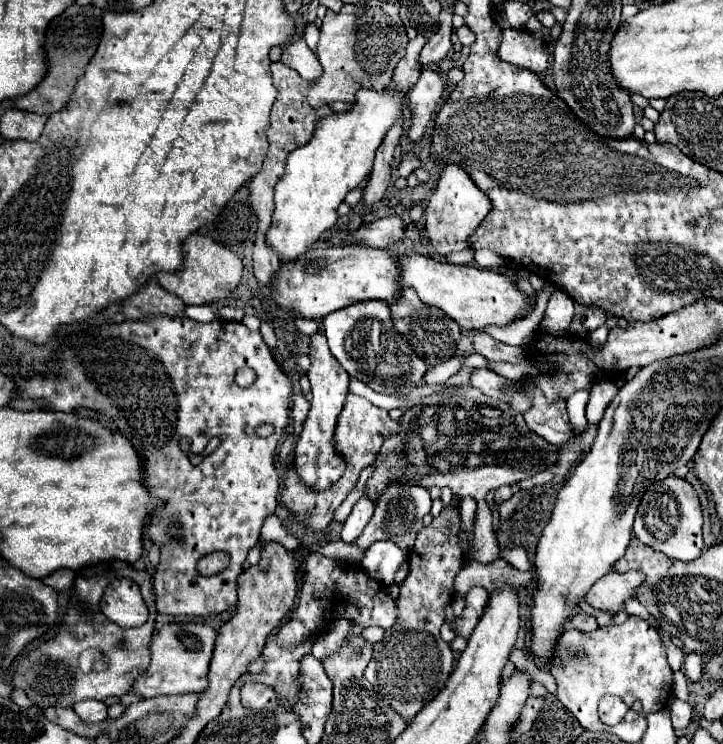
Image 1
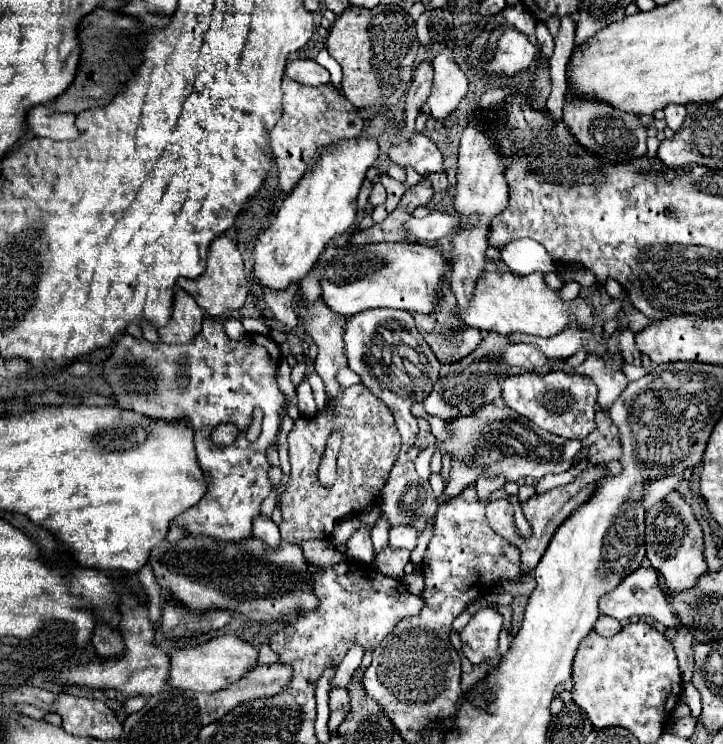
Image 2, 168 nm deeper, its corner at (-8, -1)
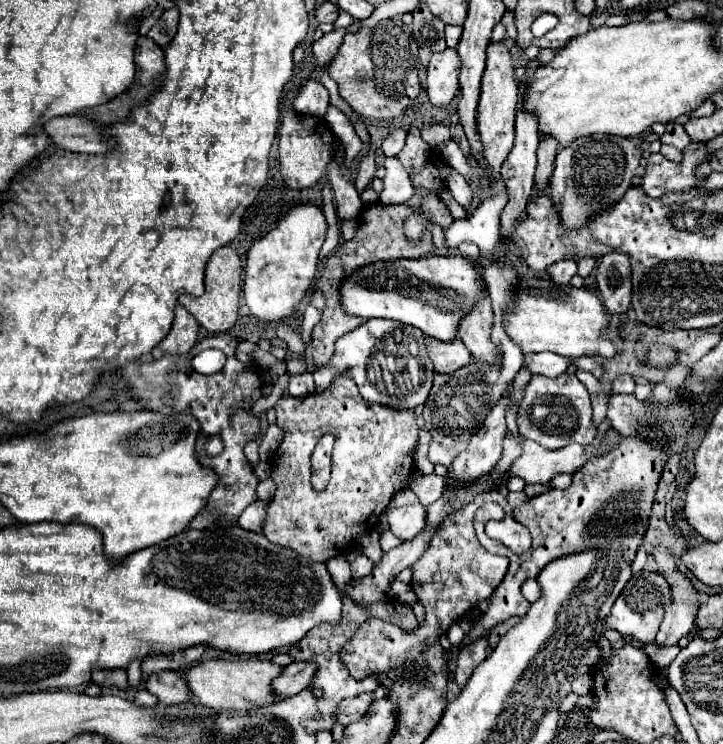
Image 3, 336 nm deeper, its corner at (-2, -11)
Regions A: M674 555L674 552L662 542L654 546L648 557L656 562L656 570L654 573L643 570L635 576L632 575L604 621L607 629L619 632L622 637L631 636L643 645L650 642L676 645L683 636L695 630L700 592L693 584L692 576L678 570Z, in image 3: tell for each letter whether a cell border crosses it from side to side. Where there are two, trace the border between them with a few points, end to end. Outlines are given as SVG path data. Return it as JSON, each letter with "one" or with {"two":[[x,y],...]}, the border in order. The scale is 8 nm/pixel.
{"A":{"two":[[654,573],[665,579],[671,597],[662,609],[655,641]]}}

